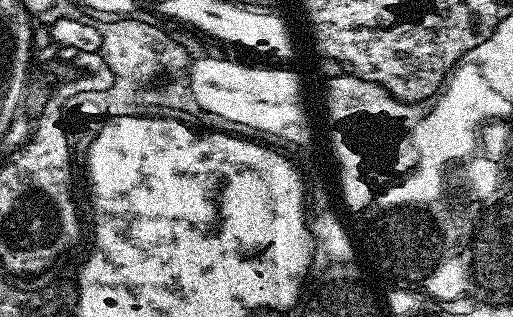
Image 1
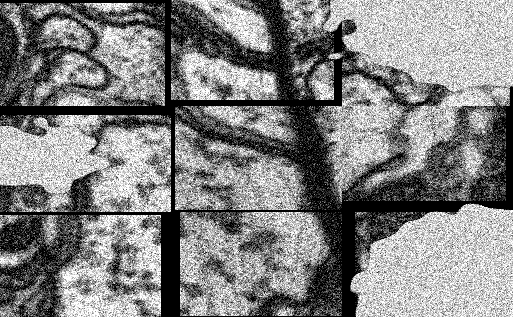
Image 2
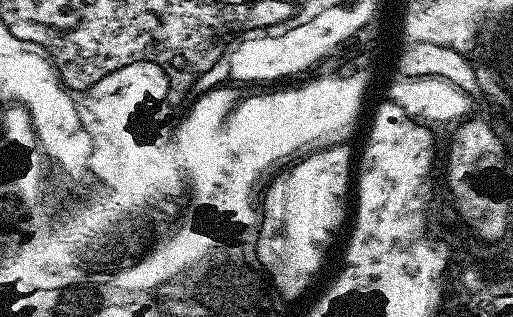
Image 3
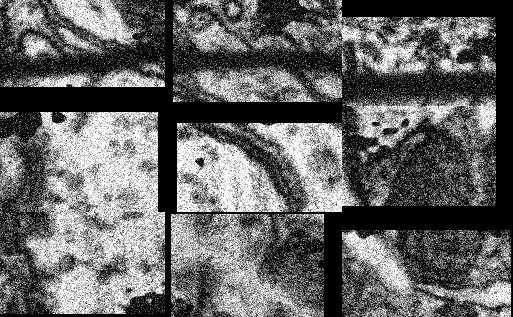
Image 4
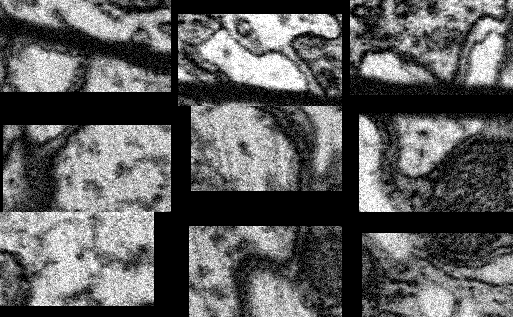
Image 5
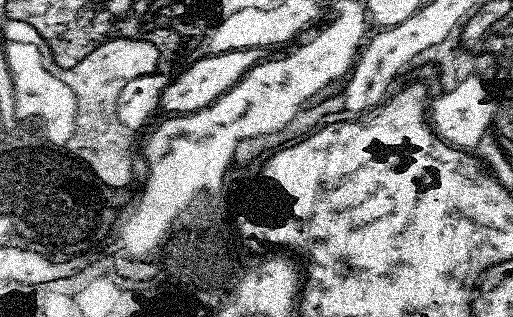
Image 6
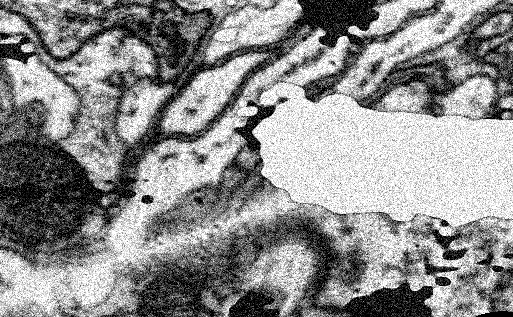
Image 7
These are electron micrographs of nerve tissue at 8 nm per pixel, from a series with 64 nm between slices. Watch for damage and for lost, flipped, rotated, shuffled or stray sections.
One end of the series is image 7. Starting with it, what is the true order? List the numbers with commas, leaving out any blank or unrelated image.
7, 6, 5, 4, 3, 2, 1

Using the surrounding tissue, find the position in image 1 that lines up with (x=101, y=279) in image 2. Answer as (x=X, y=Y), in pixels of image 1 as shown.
(x=116, y=276)

